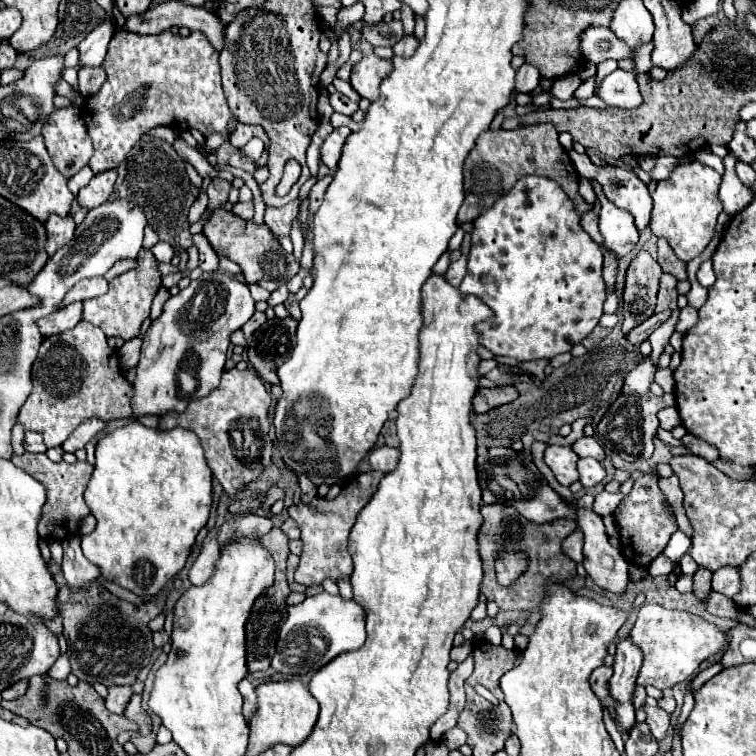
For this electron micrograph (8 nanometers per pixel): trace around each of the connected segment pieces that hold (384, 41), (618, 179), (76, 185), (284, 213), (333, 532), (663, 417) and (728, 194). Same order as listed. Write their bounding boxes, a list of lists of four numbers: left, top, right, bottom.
[[361,19,403,47],[575,153,653,231],[69,167,93,195],[265,199,299,237],[287,471,385,585],[659,407,681,431],[719,151,755,215]]

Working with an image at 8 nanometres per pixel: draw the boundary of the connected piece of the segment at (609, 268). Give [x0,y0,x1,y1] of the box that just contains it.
[603,253,617,289]

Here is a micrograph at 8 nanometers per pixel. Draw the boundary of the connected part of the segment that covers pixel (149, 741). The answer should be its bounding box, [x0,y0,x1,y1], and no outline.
[131,715,161,753]

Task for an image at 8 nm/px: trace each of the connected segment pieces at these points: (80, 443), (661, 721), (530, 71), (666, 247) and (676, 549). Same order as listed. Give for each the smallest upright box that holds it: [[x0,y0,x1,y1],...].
[[61,417,105,453],[645,705,671,741],[515,63,541,93],[657,239,687,281],[663,529,691,565]]

